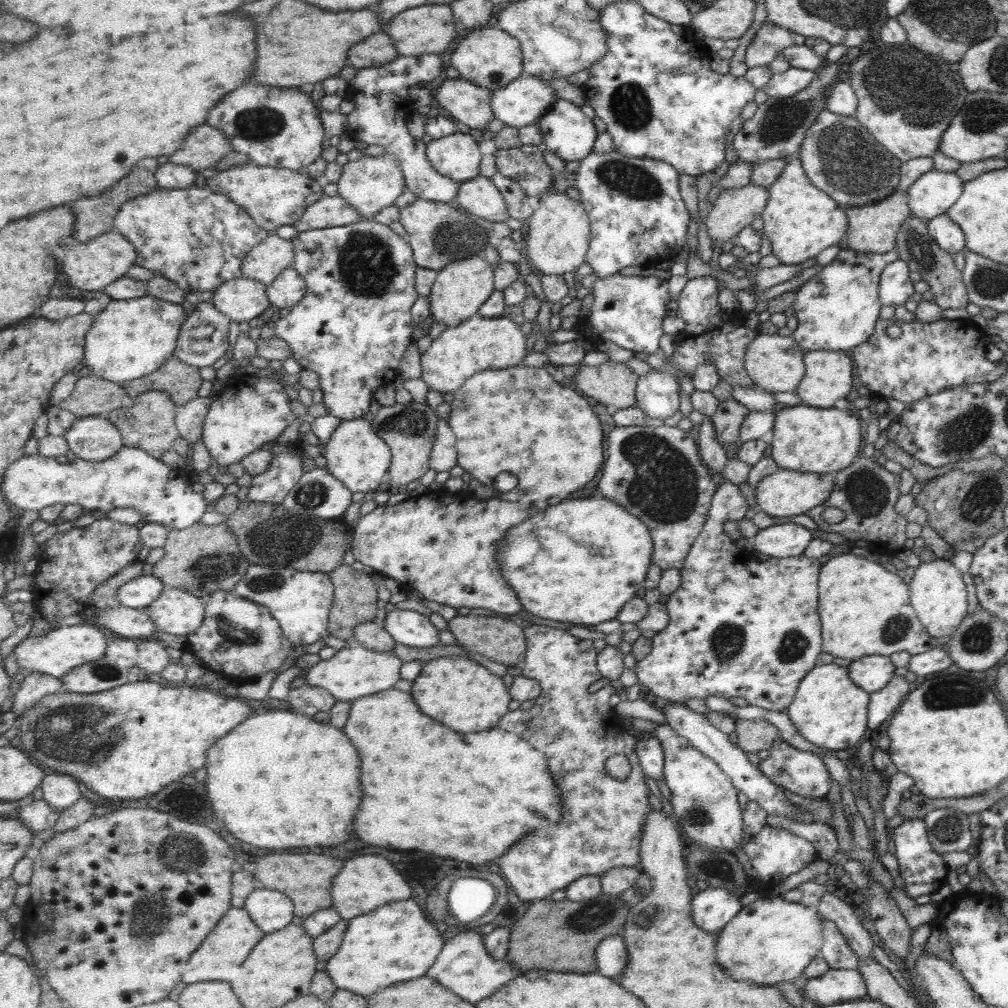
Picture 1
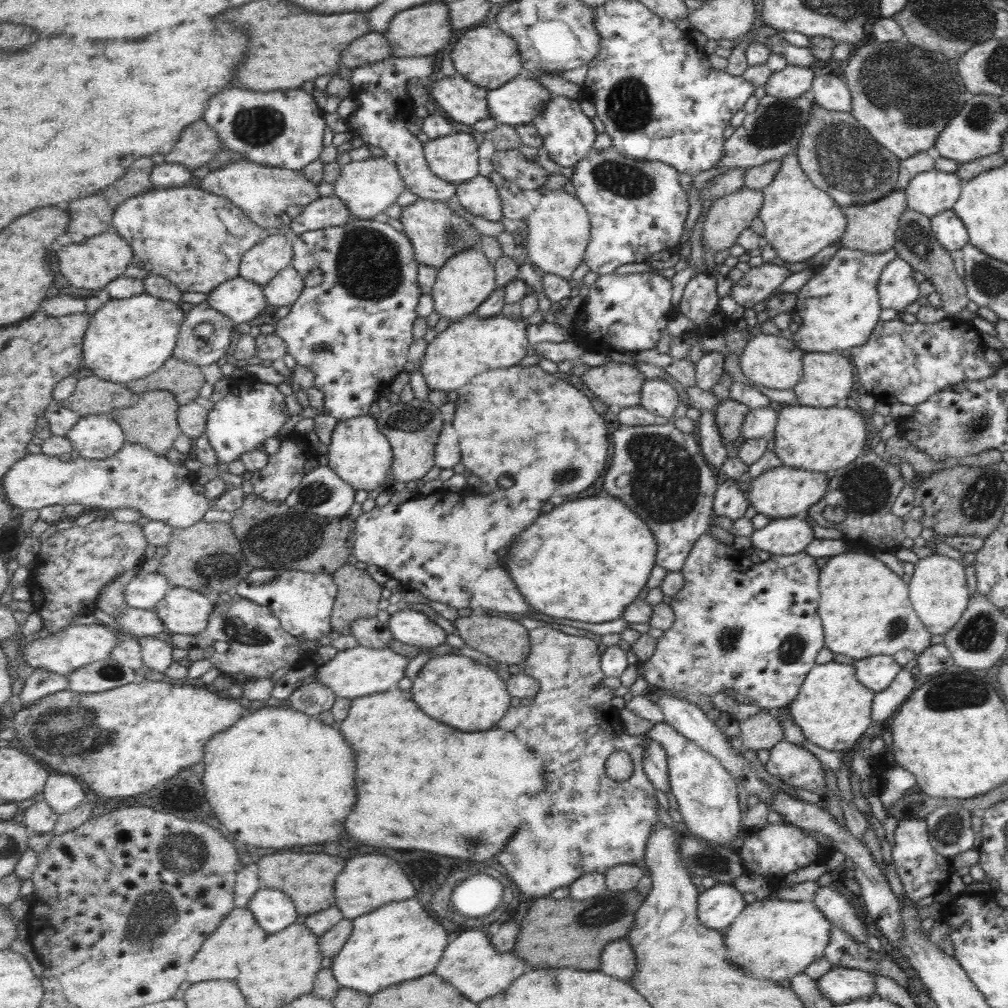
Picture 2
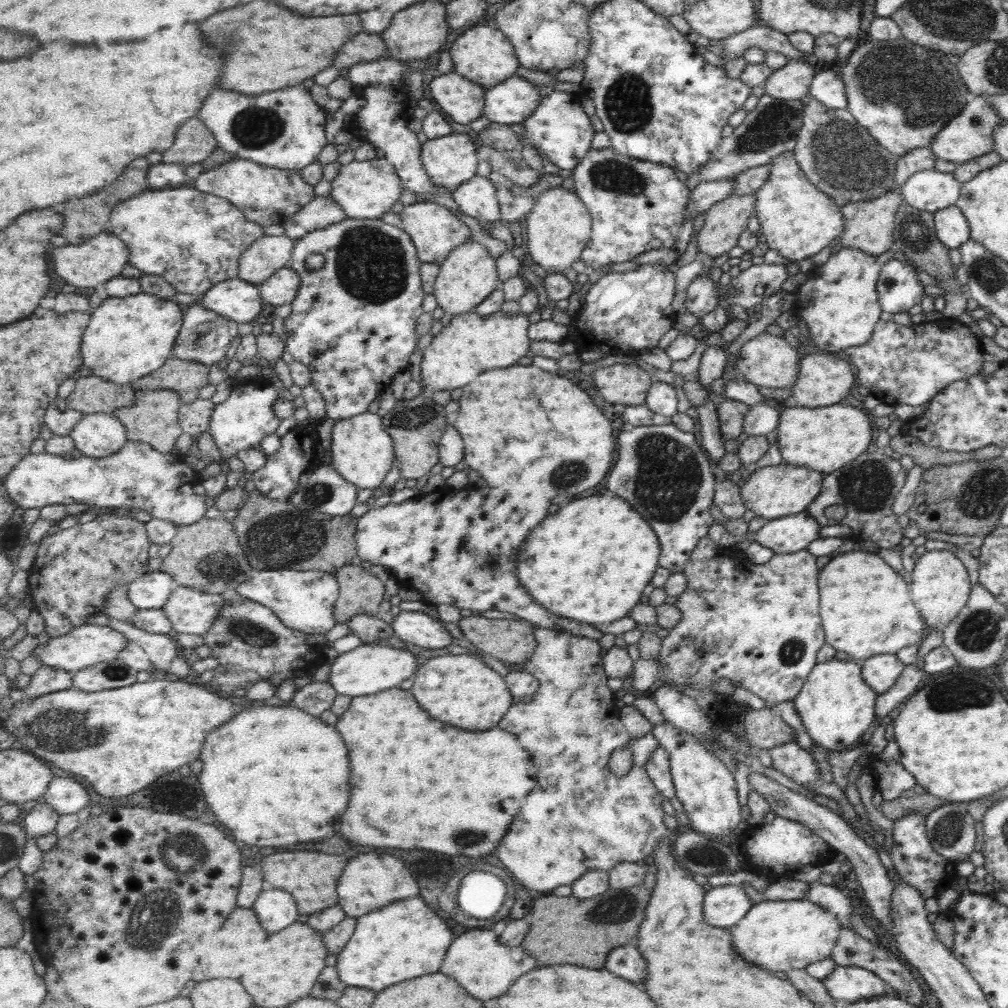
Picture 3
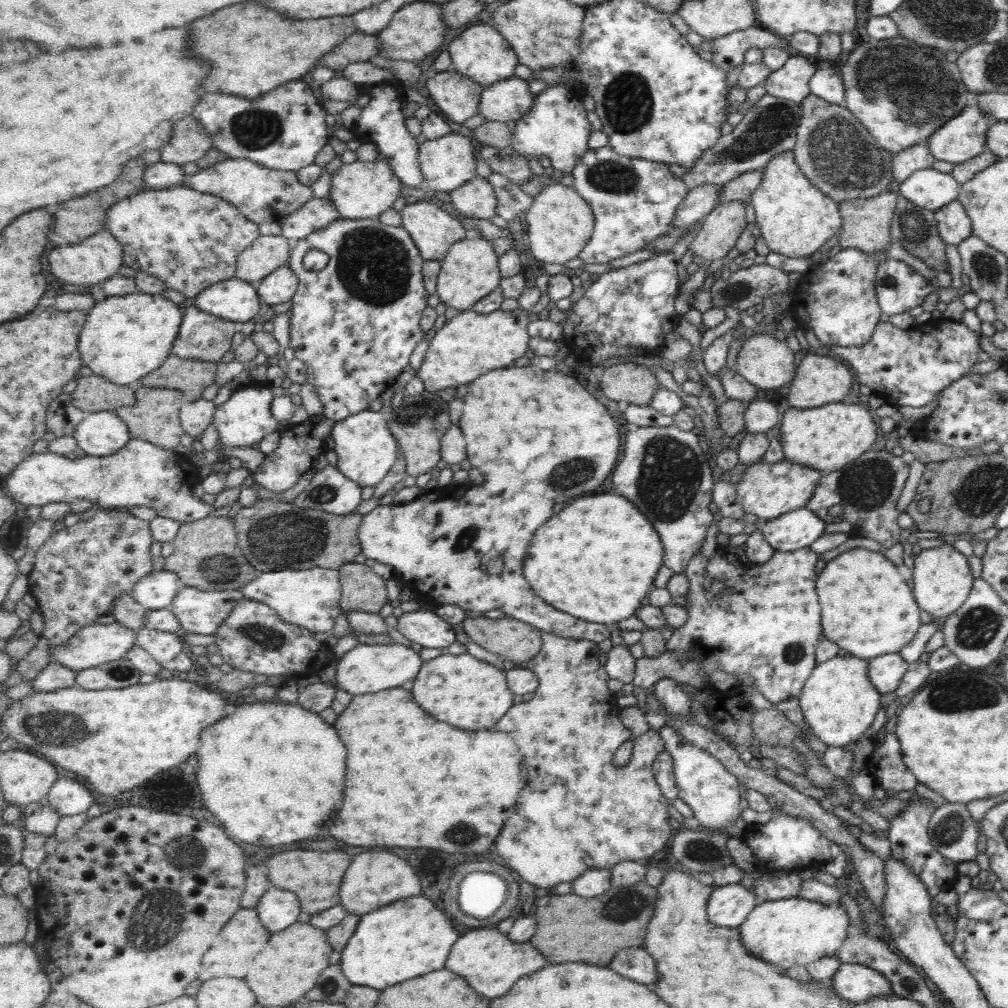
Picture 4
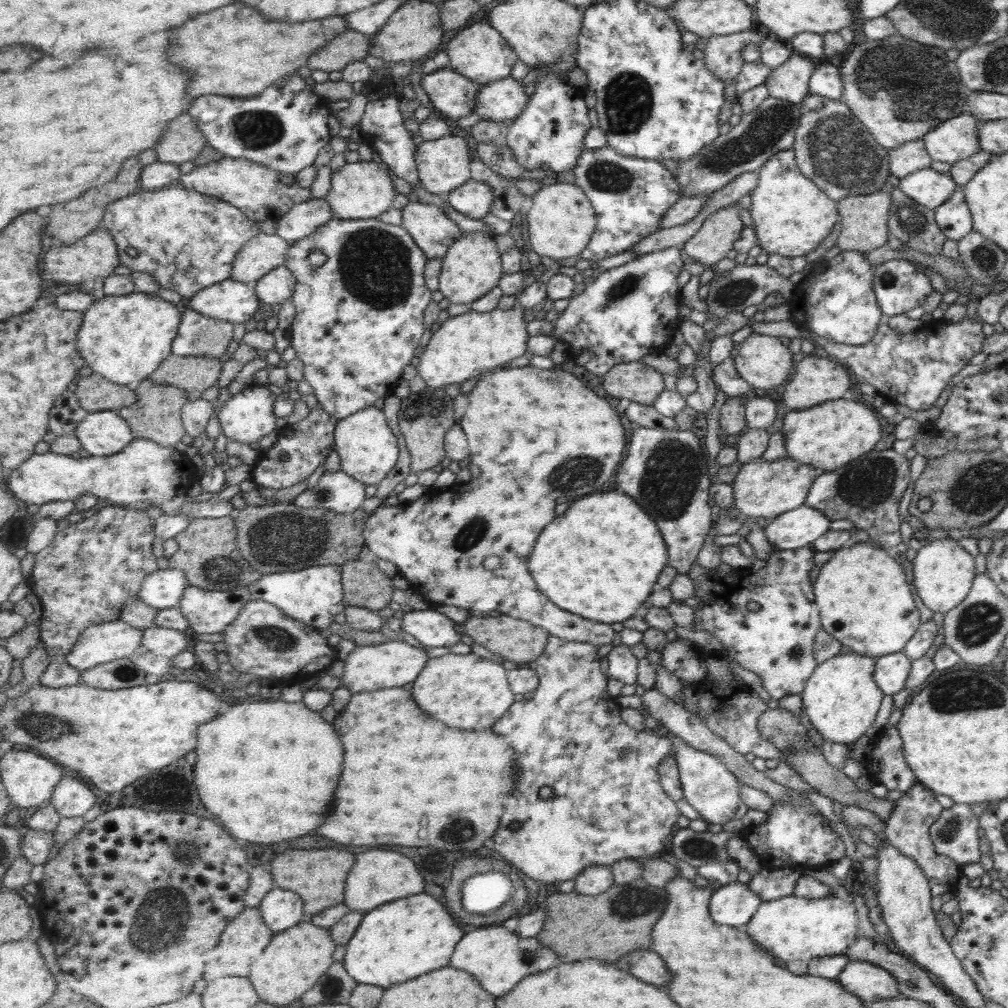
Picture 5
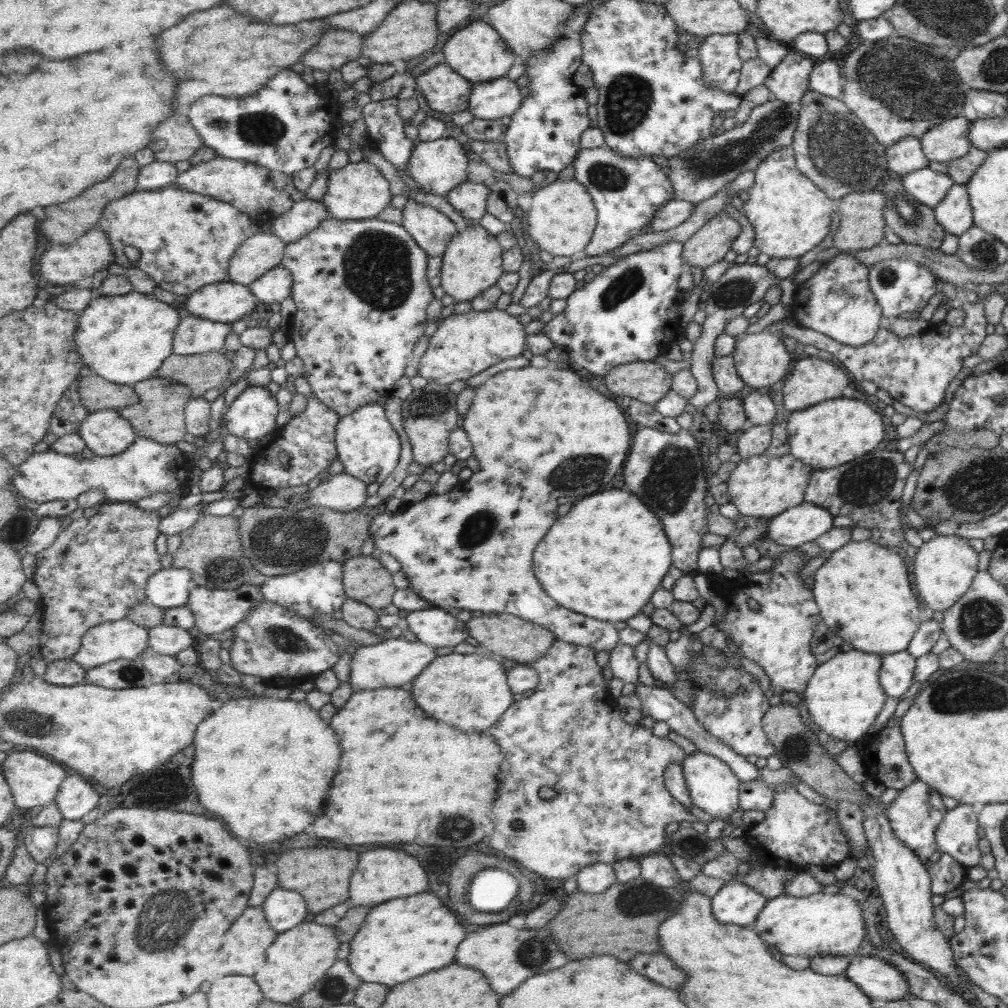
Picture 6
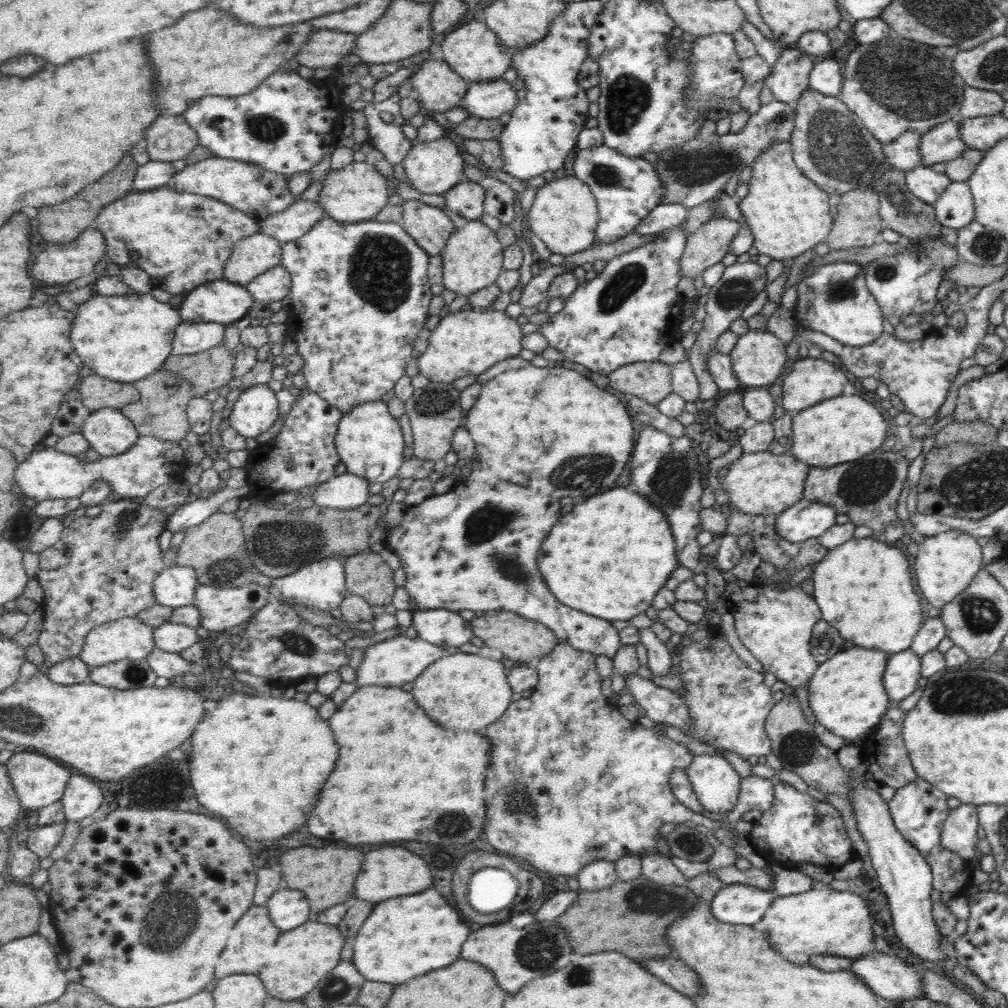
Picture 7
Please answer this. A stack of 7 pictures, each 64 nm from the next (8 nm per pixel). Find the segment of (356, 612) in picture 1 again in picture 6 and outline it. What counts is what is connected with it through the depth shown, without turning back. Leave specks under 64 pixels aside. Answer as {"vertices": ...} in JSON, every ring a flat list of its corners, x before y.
{"vertices":[[371,556,351,558,345,565,345,584,349,598,372,608,388,608,395,604,397,593,394,574]]}

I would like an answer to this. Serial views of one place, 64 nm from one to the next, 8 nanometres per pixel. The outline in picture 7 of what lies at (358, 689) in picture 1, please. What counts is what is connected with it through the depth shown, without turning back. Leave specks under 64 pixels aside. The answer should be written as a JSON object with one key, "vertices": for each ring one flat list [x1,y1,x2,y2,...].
{"vertices":[[402,634,398,637,386,639,365,649,363,662,357,669,358,687,384,686,402,687,404,684,416,683,416,680,427,672,437,660,448,656,444,646,432,644,418,636,415,639]]}

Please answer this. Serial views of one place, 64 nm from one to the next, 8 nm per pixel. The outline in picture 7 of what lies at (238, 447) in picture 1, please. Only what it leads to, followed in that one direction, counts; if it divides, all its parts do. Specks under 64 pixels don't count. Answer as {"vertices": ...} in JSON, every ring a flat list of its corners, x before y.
{"vertices":[[268,385,245,389,230,414,230,424,248,438,258,438,280,420,280,402]]}

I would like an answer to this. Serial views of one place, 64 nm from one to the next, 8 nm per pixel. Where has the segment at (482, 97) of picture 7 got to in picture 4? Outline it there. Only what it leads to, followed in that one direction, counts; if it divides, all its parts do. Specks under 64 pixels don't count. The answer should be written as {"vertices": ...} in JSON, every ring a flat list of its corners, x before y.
{"vertices":[[515,75,509,79,494,83,486,87,481,104,481,113,488,121,510,122,510,120,522,120,535,105,536,95,532,94,528,81]]}

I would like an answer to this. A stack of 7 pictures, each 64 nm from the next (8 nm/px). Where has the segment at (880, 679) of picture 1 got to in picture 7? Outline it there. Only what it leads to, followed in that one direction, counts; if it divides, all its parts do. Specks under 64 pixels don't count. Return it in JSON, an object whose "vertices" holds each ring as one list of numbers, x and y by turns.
{"vertices":[[909,649,889,653,884,672,884,689,890,701,899,703,918,688,920,677,920,659]]}

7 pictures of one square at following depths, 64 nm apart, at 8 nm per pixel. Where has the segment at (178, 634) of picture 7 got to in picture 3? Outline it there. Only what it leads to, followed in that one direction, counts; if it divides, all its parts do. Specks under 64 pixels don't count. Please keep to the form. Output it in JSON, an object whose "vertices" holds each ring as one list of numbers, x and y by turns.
{"vertices":[[113,617,109,618,109,625,120,632,124,632,128,638,144,647,156,668,162,671,168,672,176,657,182,654,180,645,169,635,154,634,143,628,138,628,133,623]]}

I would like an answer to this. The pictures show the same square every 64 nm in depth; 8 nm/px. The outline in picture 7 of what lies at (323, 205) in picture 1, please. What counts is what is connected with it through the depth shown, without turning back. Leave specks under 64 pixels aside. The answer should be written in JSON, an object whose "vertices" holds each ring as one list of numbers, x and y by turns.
{"vertices":[[300,199,288,210,262,221,260,226,264,234,284,244,303,239,325,217,324,207,319,202]]}

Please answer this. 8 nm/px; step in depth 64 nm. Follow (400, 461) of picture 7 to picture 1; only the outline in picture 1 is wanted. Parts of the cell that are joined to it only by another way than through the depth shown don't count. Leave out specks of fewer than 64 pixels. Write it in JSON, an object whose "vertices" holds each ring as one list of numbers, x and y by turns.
{"vertices":[[363,417,341,421,326,445,323,454,328,462,327,467,336,479,342,480,352,492,368,493,387,487,393,463,393,450,387,440,379,435,373,421]]}

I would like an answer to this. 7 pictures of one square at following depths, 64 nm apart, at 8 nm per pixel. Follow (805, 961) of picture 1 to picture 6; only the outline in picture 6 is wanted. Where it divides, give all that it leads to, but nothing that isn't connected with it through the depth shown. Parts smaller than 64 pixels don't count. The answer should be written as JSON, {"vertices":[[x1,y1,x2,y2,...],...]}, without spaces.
{"vertices":[[820,891,810,896,796,897,784,894,769,899,754,924,752,924,752,928,759,933,763,942,777,955,803,956,808,957,808,959,825,955,854,957,863,954,861,948,864,945,872,945,866,936,861,908,854,899,841,893,832,895]]}

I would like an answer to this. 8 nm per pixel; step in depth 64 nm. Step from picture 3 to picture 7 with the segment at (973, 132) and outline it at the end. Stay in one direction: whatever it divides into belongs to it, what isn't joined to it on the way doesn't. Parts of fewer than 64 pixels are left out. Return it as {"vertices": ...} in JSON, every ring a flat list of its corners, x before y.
{"vertices":[[960,117,948,119,921,135,919,151,924,167,947,163,958,158,967,147,961,139]]}

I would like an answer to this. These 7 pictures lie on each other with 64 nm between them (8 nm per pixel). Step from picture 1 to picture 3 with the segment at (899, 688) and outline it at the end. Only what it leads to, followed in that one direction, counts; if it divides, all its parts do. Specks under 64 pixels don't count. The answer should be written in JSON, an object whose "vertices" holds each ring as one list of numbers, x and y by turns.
{"vertices":[[916,663,906,665,896,684,876,698,875,719,882,721,887,720,888,714,892,712,900,703,908,699,908,696,916,693,916,688,926,673,916,667]]}

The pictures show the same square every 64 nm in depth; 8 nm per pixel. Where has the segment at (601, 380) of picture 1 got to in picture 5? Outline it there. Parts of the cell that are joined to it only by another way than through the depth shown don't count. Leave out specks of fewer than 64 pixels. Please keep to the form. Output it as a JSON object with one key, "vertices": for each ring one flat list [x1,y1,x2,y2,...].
{"vertices":[[644,361,622,363,604,376,603,387,610,396,653,405,666,390,664,374]]}

